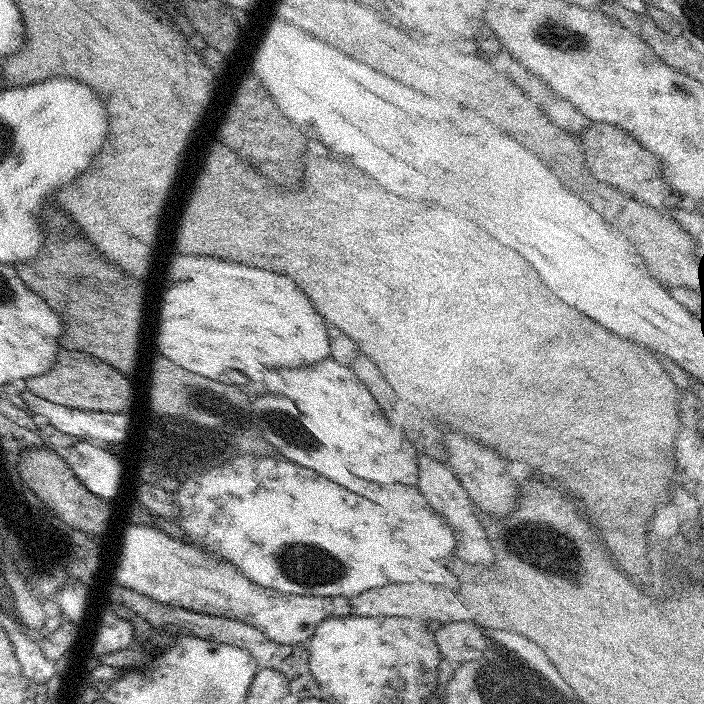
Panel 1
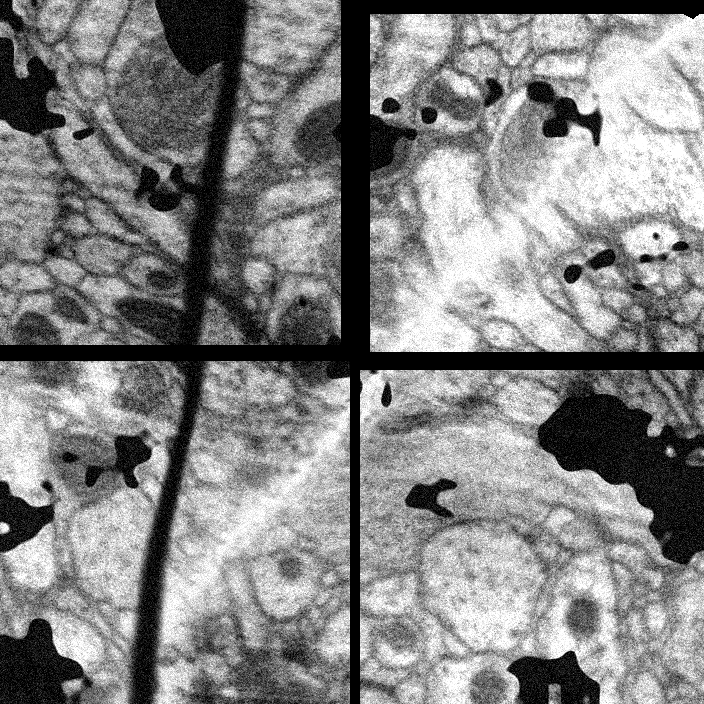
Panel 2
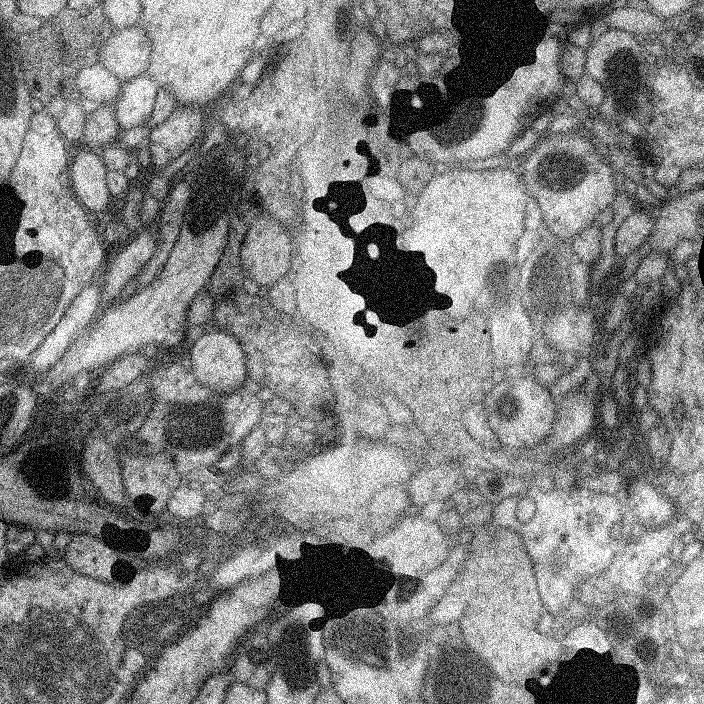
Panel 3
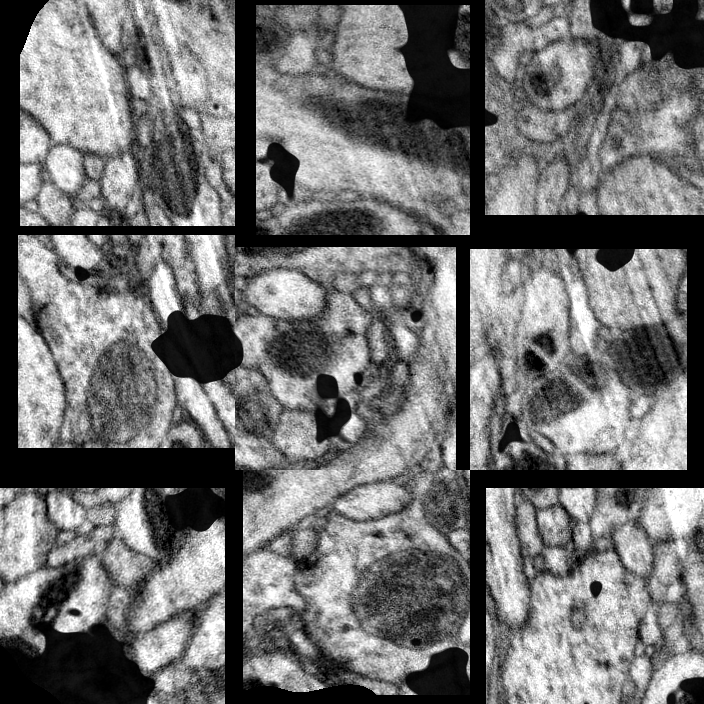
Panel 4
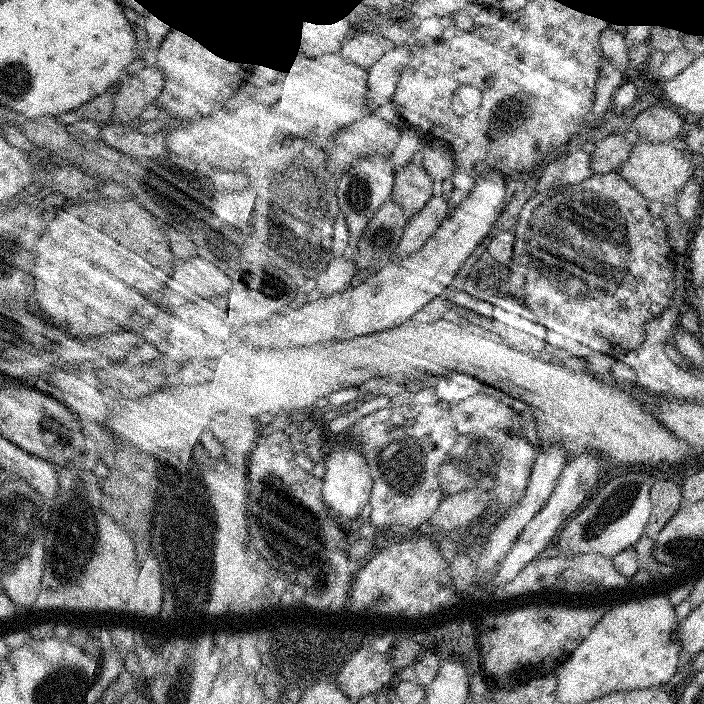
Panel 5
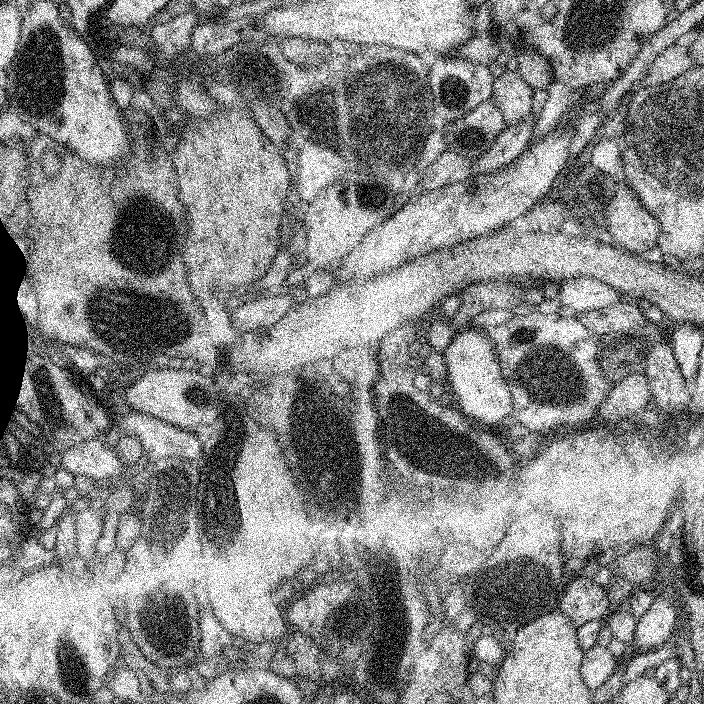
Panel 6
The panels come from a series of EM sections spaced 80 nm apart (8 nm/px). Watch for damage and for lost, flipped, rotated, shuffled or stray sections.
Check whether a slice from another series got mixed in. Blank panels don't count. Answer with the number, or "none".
1

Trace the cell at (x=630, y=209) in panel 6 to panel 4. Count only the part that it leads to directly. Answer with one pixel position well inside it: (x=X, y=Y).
(x=376, y=499)

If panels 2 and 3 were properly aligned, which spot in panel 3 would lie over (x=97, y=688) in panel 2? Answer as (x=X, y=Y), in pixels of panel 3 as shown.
(x=612, y=621)

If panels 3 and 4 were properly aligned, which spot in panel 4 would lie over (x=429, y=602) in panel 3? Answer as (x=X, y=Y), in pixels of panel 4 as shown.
(x=567, y=330)

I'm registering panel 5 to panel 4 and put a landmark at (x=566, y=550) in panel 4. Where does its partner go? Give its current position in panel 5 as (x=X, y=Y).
(x=419, y=158)

